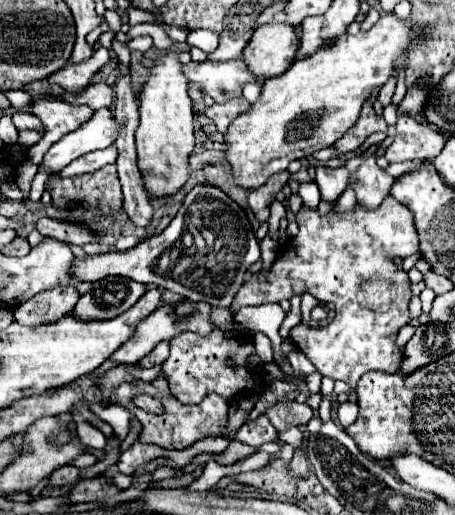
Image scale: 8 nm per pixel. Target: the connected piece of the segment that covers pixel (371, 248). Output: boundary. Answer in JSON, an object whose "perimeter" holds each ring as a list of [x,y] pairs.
{"perimeter":[[[392,196],[382,202],[378,210],[366,212],[360,206],[356,206],[354,212],[350,214],[326,214],[320,216],[318,210],[300,210],[296,214],[296,222],[300,226],[298,236],[290,238],[276,256],[276,262],[272,264],[272,270],[268,276],[252,276],[244,286],[240,286],[232,310],[238,310],[242,306],[258,306],[266,302],[280,302],[284,298],[292,298],[294,294],[310,292],[316,300],[326,300],[332,302],[336,308],[334,320],[324,326],[324,328],[312,328],[304,322],[294,326],[290,330],[292,342],[300,348],[306,350],[308,360],[318,368],[322,376],[328,376],[332,380],[342,380],[348,386],[356,386],[360,376],[370,370],[382,370],[382,372],[394,372],[400,368],[402,360],[402,348],[396,346],[396,334],[398,330],[408,324],[410,312],[408,312],[408,302],[412,298],[410,292],[410,280],[408,274],[394,264],[394,258],[400,256],[410,256],[418,252],[418,236],[414,228],[414,220],[410,216],[410,210],[402,206],[398,200]]]}

